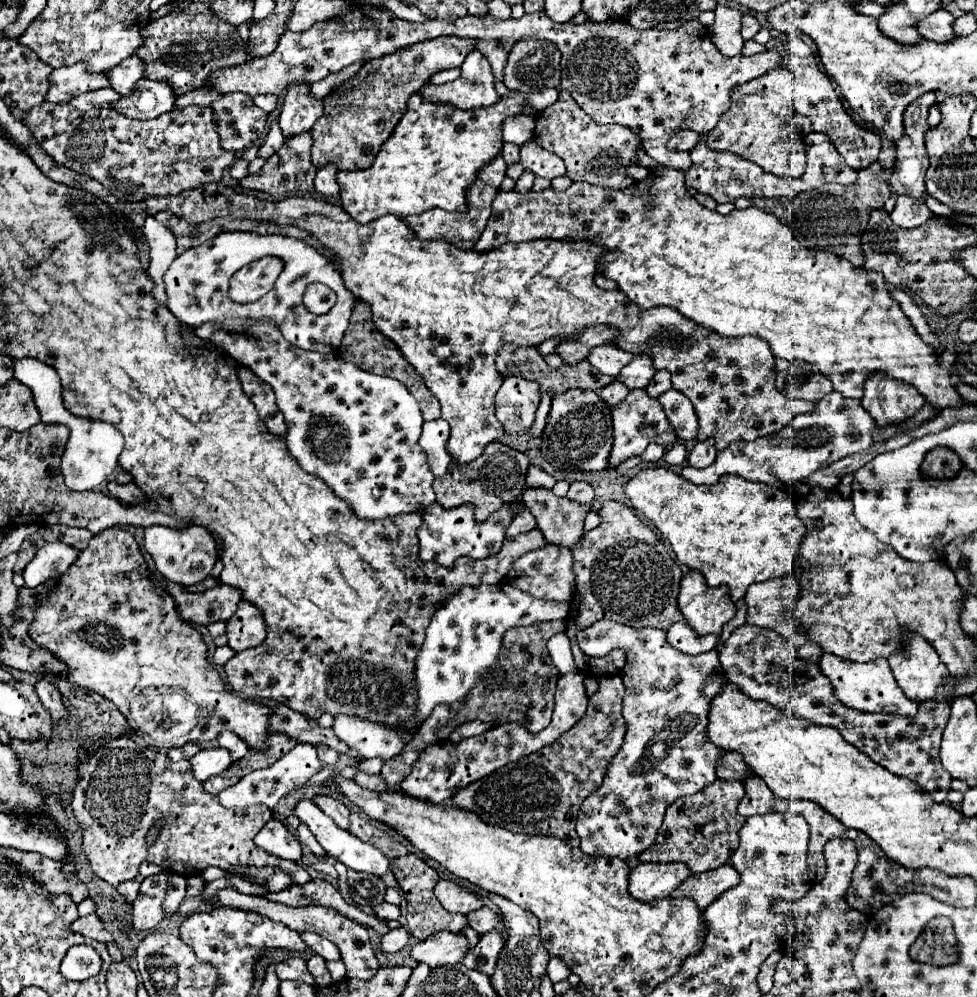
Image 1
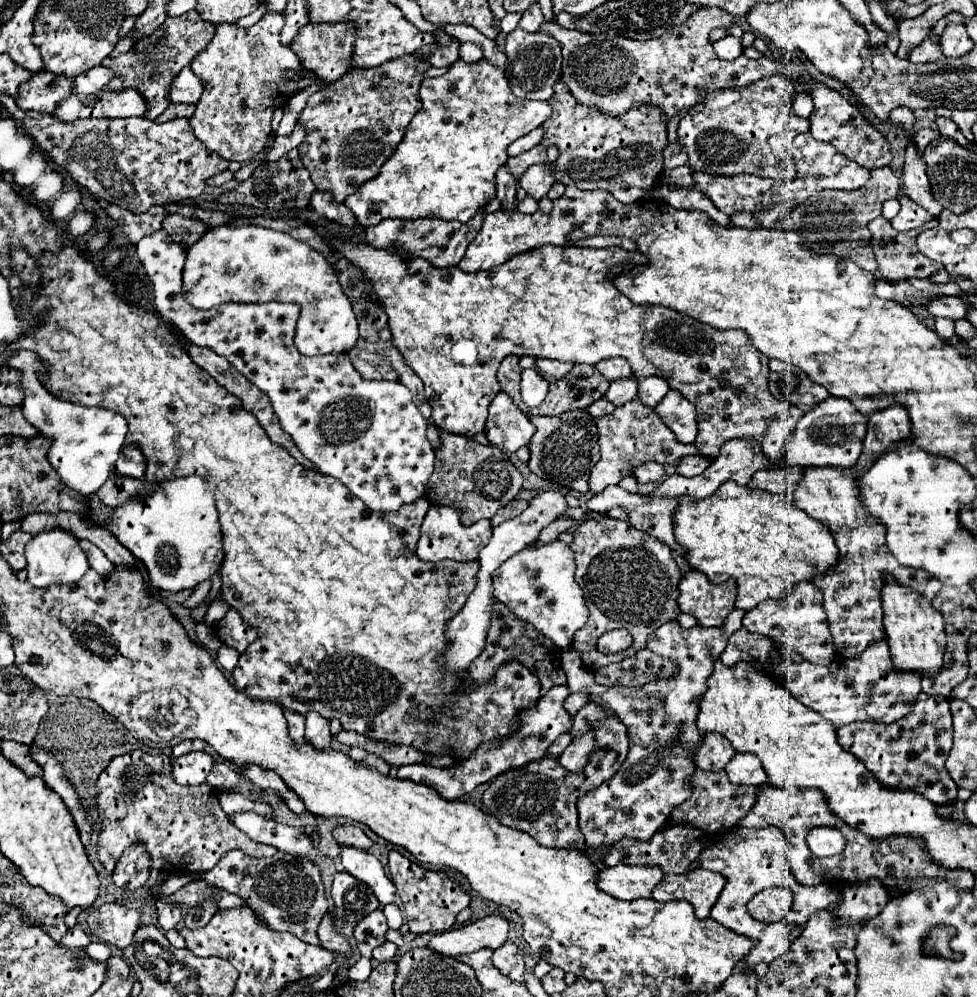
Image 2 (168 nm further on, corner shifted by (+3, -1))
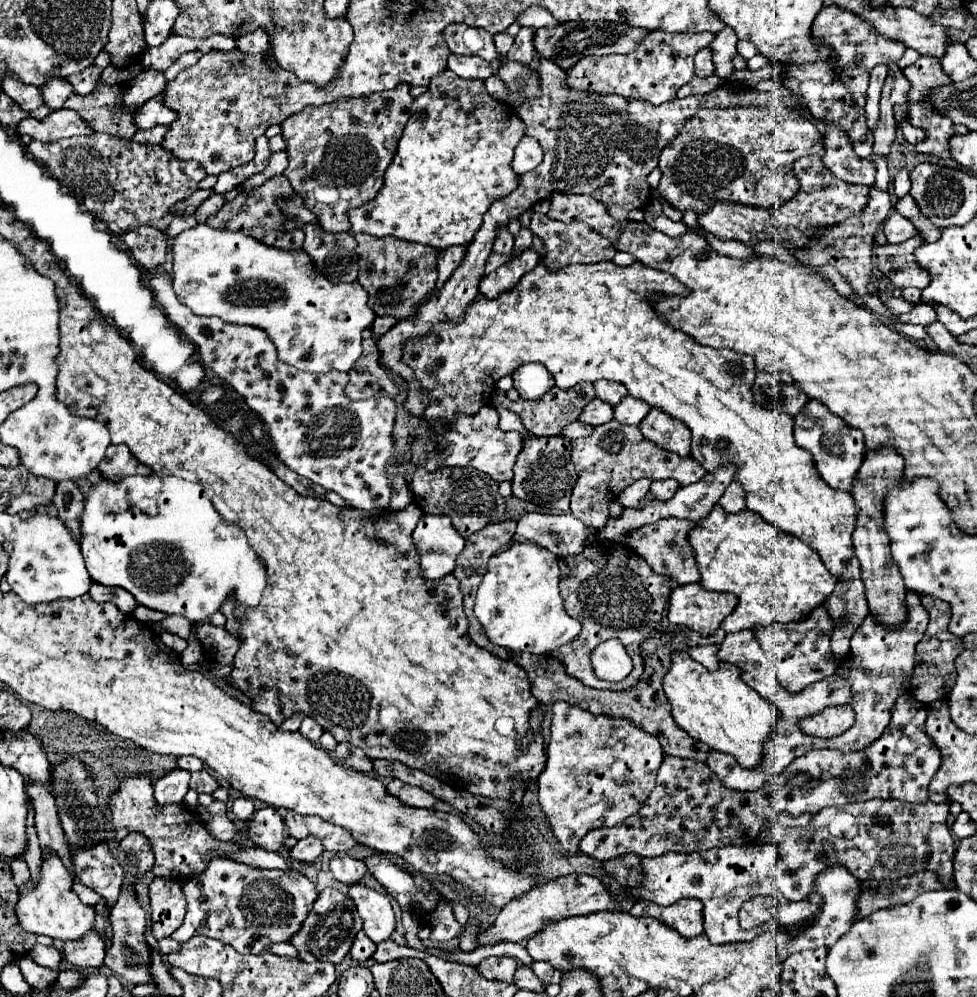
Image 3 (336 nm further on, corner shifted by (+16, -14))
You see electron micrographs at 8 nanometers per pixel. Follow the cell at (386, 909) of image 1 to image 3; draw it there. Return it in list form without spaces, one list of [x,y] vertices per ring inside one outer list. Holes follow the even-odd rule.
[[[360,930],[360,934],[356,934],[356,942],[352,944],[352,950],[350,950],[350,956],[352,960],[356,962],[368,962],[372,958],[376,950],[376,944]]]

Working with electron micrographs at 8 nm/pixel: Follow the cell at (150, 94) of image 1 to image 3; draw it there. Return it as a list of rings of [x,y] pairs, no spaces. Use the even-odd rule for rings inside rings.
[[[62,108],[44,120],[36,118],[26,118],[24,122],[18,124],[20,134],[28,134],[30,138],[36,138],[40,142],[56,142],[60,138],[70,138],[70,136],[80,136],[80,134],[92,134],[94,130],[80,118],[80,114],[74,114],[74,110]]]

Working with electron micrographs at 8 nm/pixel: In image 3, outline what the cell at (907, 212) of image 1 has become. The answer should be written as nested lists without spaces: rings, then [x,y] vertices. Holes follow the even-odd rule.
[[[894,212],[886,218],[886,226],[884,226],[884,234],[886,234],[886,240],[888,242],[906,242],[908,238],[916,236],[916,228],[912,226],[912,222],[908,218],[904,218],[902,214]]]

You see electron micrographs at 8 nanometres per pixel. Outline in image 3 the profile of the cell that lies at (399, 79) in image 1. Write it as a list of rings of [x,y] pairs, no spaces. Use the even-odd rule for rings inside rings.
[[[400,84],[392,90],[382,90],[380,94],[370,94],[364,98],[340,98],[340,102],[332,102],[328,106],[308,106],[308,110],[302,110],[302,114],[292,114],[292,118],[286,118],[282,128],[282,138],[286,140],[286,152],[288,152],[288,168],[284,170],[284,176],[290,180],[296,194],[304,198],[304,204],[312,214],[316,214],[320,226],[328,232],[344,232],[350,228],[346,212],[350,208],[362,206],[362,202],[372,200],[382,182],[384,172],[388,164],[392,162],[396,154],[398,140],[402,136],[402,130],[410,118],[410,86]]]

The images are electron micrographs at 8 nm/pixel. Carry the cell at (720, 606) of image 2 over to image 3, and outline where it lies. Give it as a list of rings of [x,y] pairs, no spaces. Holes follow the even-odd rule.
[[[698,582],[672,590],[668,600],[668,620],[702,636],[714,634],[722,620],[732,614],[738,598],[728,592],[708,592]]]

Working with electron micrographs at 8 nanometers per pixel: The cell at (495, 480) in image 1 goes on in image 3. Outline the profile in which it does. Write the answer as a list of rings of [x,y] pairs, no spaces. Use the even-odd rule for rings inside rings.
[[[418,466],[410,490],[414,494],[416,506],[424,514],[444,514],[452,518],[452,526],[456,526],[458,534],[468,538],[490,522],[496,522],[504,514],[504,498],[498,492],[498,482],[488,478],[488,474],[480,474],[480,470],[468,470],[460,466],[438,466],[434,472],[428,472],[424,466]]]

